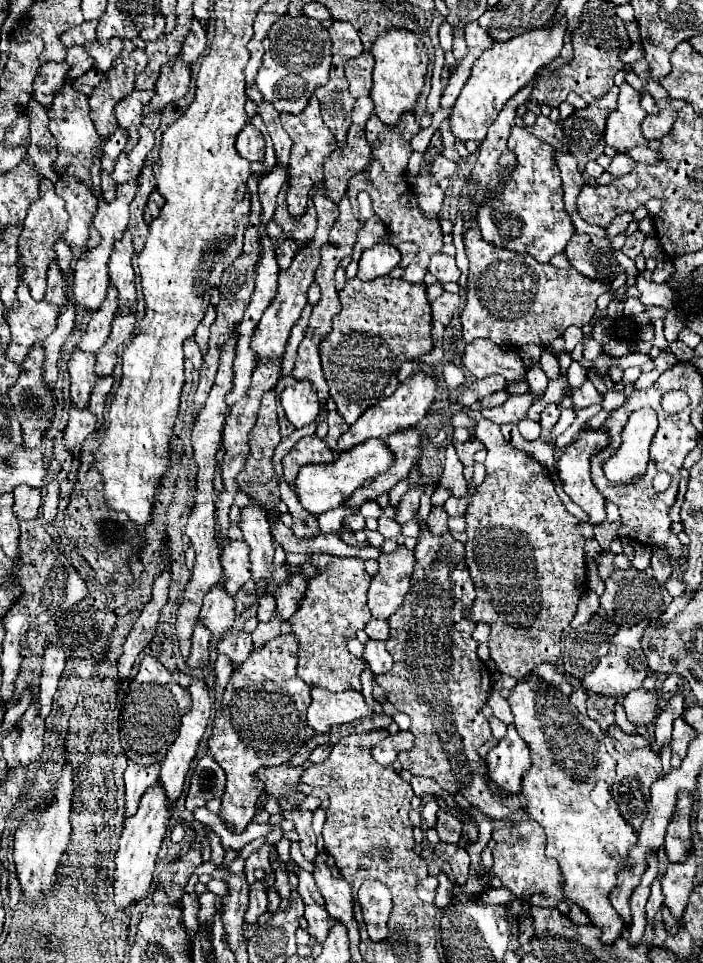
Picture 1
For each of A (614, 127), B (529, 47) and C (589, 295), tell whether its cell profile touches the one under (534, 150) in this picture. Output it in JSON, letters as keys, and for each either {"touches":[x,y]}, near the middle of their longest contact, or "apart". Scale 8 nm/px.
{"A":"apart","B":"apart","C":{"touches":[505,248]}}

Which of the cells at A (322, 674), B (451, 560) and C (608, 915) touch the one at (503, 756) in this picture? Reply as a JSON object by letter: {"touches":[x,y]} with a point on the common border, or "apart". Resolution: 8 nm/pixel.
{"A":"apart","B":{"touches":[494,781]},"C":{"touches":[529,753]}}

